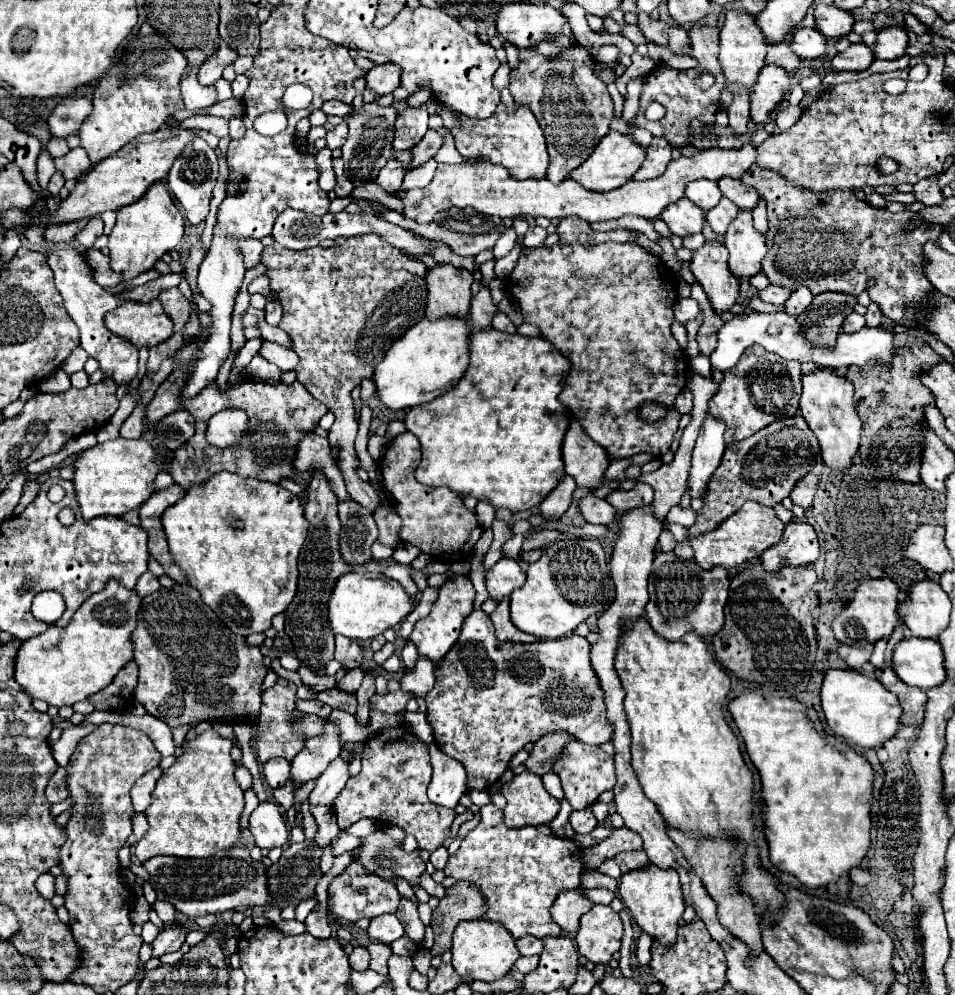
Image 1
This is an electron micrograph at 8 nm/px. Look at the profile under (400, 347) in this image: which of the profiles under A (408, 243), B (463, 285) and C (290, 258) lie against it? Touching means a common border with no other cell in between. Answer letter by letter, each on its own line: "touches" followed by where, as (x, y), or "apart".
A: apart
B: touches (446, 315)
C: touches (393, 343)

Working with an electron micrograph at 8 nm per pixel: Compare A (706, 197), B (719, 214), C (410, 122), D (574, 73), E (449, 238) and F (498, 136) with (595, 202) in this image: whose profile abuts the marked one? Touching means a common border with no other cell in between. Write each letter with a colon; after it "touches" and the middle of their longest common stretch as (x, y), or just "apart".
A: touches (697, 179)
B: apart
C: apart
D: touches (555, 183)
E: touches (448, 209)
F: touches (511, 172)

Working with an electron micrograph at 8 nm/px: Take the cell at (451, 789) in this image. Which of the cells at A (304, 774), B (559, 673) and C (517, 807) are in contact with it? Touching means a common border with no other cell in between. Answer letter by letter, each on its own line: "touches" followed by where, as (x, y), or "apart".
A: apart
B: touches (457, 761)
C: apart

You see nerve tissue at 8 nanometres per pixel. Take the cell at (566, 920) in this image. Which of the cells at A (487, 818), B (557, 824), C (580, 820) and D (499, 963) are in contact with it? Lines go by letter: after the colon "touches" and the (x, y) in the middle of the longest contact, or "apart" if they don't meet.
A: touches (553, 904)
B: apart
C: apart
D: apart

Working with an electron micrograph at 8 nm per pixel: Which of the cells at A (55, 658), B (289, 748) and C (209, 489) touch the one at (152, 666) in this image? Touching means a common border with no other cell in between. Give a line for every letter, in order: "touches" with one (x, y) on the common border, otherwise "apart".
A: touches (134, 629)
B: touches (260, 703)
C: touches (214, 611)

